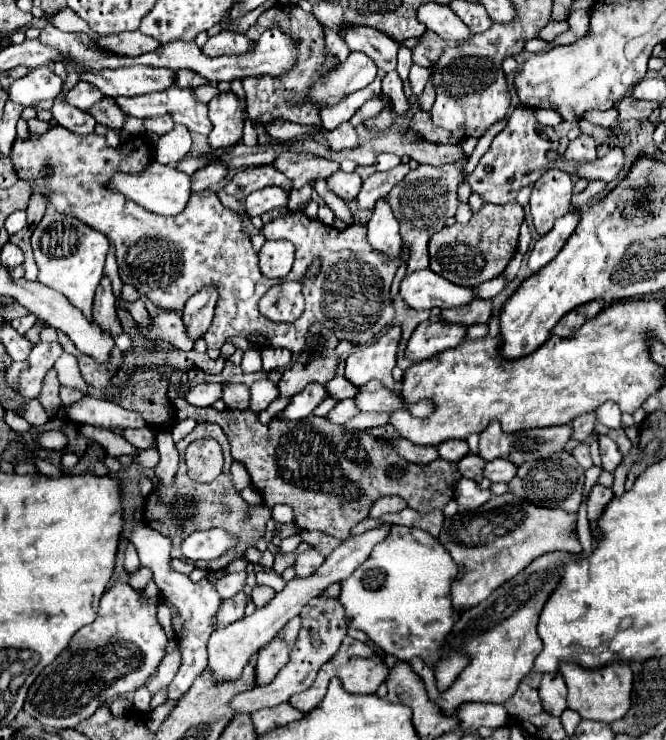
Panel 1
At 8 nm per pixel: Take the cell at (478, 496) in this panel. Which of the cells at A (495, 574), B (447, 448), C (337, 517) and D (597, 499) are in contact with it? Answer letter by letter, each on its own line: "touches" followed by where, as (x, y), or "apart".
A: touches (478, 508)
B: apart
C: touches (454, 488)
D: apart

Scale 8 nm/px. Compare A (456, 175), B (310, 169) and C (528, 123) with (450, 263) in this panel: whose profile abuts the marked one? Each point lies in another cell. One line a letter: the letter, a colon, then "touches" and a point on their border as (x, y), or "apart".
A: touches (428, 242)
B: apart
C: touches (499, 204)

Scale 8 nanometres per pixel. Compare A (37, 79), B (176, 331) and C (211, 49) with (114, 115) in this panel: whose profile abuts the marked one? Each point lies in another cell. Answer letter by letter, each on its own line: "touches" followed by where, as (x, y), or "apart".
A: apart
B: apart
C: apart

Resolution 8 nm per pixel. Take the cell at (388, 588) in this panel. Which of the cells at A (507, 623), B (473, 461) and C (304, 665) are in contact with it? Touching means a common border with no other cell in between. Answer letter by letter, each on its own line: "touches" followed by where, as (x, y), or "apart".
A: touches (450, 630)
B: apart
C: touches (344, 611)

